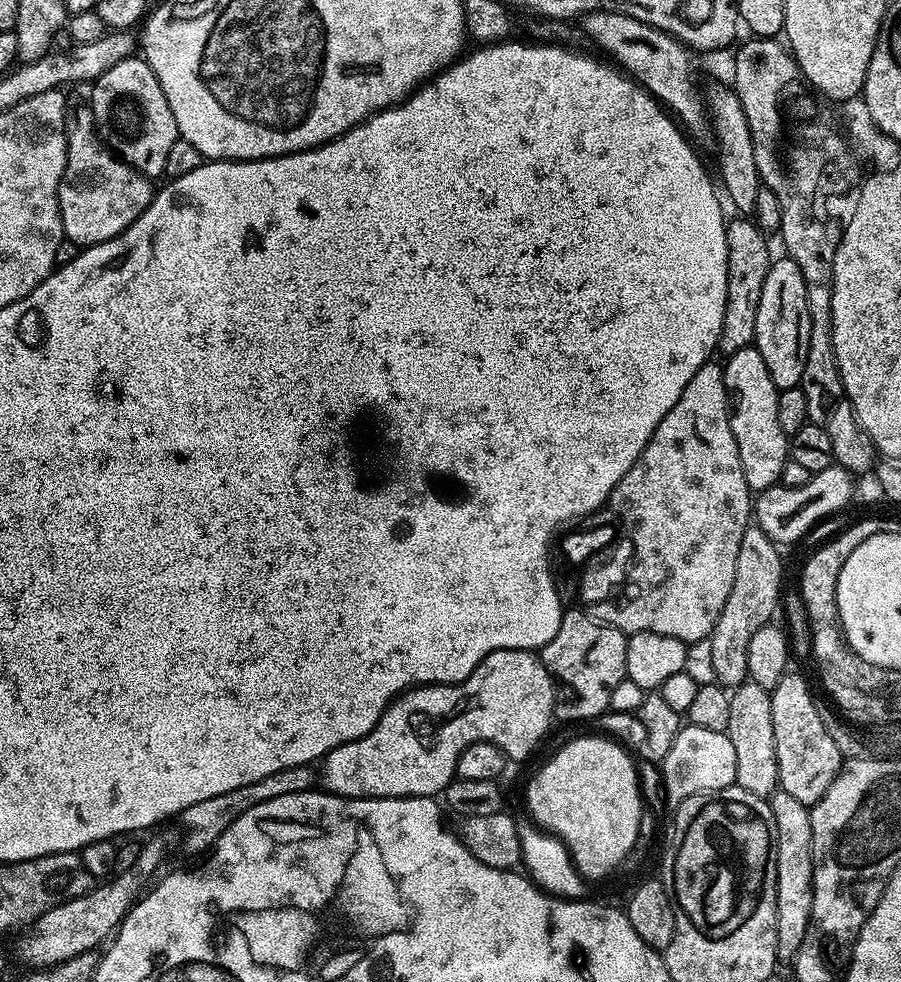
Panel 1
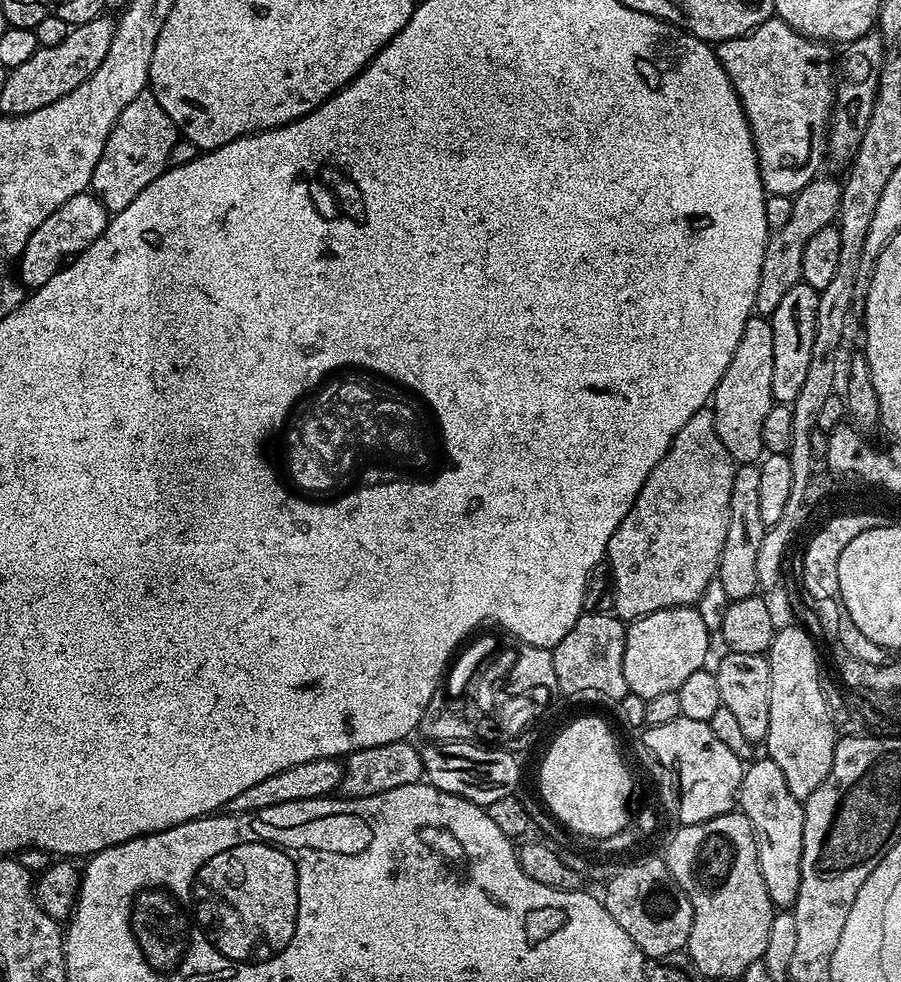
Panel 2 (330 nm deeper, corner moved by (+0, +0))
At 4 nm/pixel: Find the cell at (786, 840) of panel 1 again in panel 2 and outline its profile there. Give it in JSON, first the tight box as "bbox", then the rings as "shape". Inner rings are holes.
{"bbox":[738,758,804,909],"shape":[[[767,758],[753,759],[742,774],[738,793],[738,808],[750,818],[756,835],[758,866],[762,870],[762,882],[766,882],[766,894],[777,908],[791,909],[796,903],[796,885],[800,883],[800,847],[804,825],[804,805],[786,786],[778,764]]]}

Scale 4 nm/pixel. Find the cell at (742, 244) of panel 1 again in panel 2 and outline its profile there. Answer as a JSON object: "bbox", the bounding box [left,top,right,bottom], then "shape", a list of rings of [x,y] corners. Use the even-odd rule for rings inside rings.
{"bbox":[754,176,841,317],"shape":[[[823,176],[810,181],[802,191],[796,193],[792,201],[790,219],[786,222],[786,226],[775,229],[769,235],[768,245],[764,251],[764,261],[762,262],[762,274],[758,278],[758,294],[754,309],[757,316],[771,317],[772,312],[778,310],[778,302],[782,302],[782,298],[786,298],[786,290],[790,290],[795,284],[801,283],[802,250],[806,246],[806,242],[810,242],[810,238],[814,238],[814,234],[818,234],[818,230],[829,227],[839,217],[841,181],[839,179],[837,181],[831,180],[830,177]]]}

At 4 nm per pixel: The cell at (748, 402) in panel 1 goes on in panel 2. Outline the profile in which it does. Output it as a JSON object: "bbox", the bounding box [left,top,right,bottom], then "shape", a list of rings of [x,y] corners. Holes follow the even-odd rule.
{"bbox":[710,316,774,465],"shape":[[[753,316],[746,322],[742,330],[742,339],[738,341],[738,350],[734,350],[734,358],[730,358],[730,366],[726,366],[726,374],[722,374],[722,382],[718,382],[716,392],[710,401],[710,411],[716,423],[718,438],[722,438],[722,446],[735,460],[737,465],[756,464],[765,455],[762,442],[762,422],[766,422],[766,414],[770,414],[772,405],[772,387],[774,386],[774,330],[772,321],[766,316]]]}

